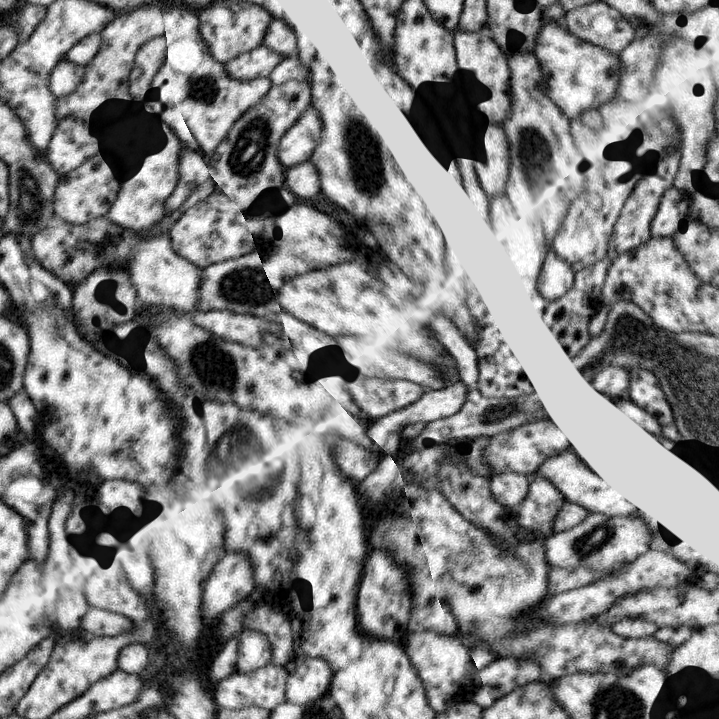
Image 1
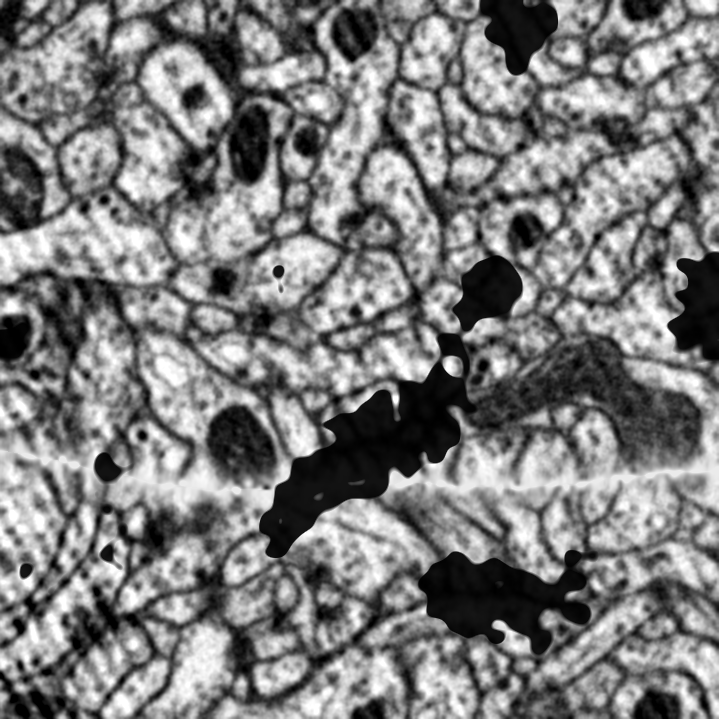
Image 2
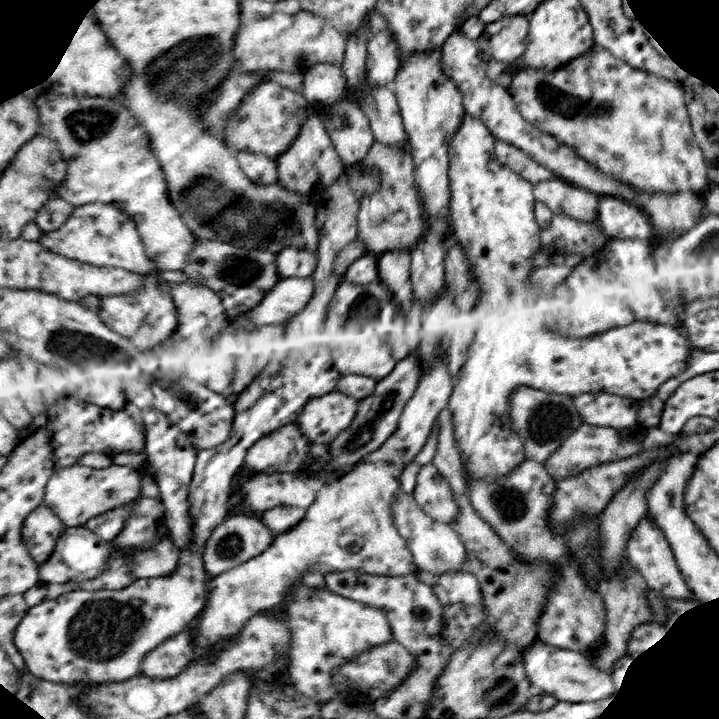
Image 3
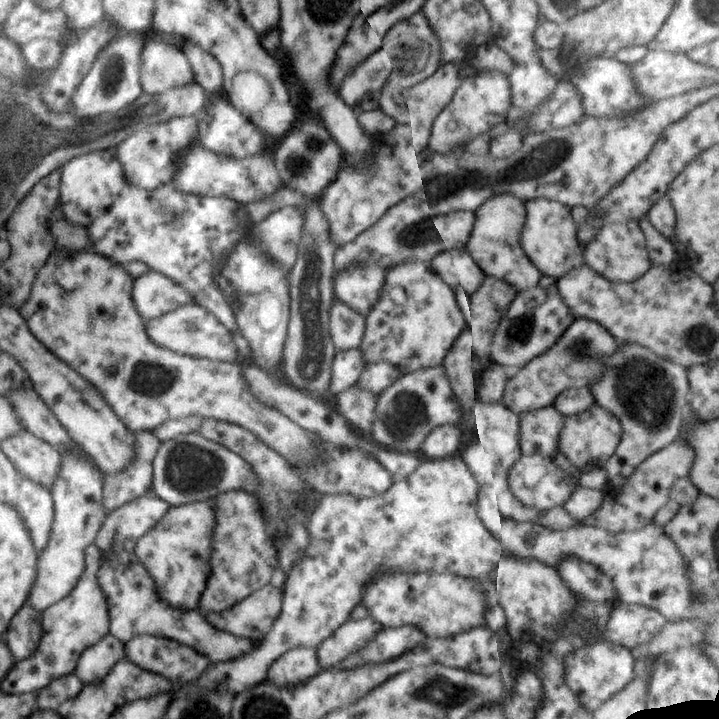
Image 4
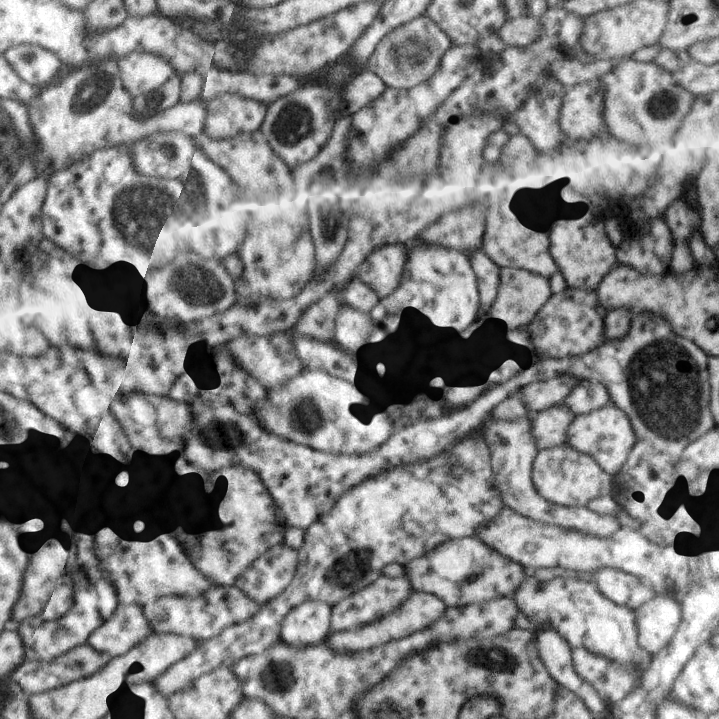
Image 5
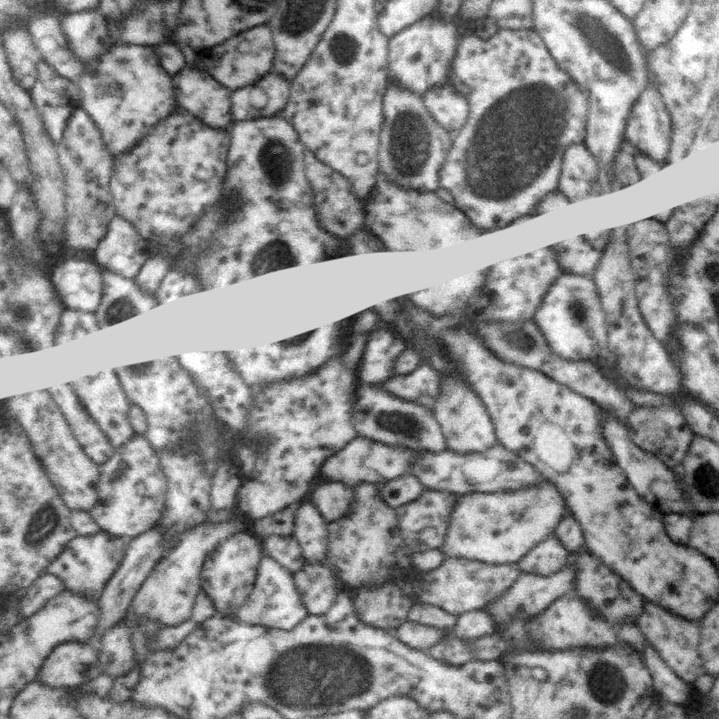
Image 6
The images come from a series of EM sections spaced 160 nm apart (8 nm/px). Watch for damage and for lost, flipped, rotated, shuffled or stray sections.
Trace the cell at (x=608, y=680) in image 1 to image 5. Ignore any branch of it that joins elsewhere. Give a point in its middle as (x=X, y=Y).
(x=716, y=679)

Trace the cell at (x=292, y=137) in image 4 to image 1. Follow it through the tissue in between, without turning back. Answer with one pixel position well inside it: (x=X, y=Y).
(x=298, y=143)

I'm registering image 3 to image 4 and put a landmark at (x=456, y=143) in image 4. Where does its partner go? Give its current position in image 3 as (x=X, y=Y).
(x=161, y=422)

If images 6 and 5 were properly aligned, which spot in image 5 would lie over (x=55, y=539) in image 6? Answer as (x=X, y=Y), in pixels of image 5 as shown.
(x=533, y=651)

